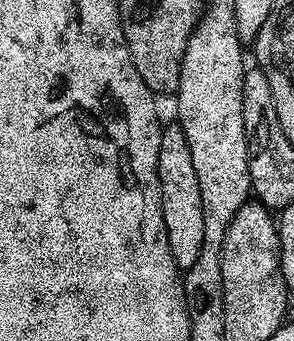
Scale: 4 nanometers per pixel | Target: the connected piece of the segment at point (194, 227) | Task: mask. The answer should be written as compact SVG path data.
M178 124L162 127L157 172L165 232L169 236L169 252L180 271L186 272L193 268L197 256L201 256L201 244L205 244L205 212L201 208L201 188L197 172L193 169L193 152L189 152L189 140L185 140L185 132Z

